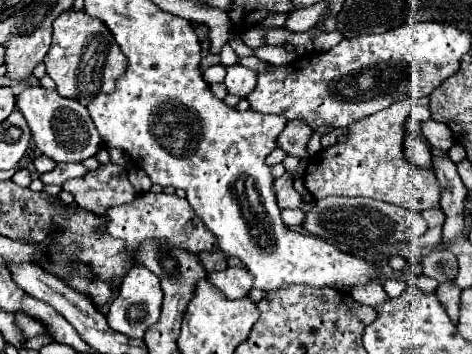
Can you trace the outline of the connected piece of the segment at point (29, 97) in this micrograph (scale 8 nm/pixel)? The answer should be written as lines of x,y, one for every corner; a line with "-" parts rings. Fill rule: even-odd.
28,86
18,96
18,110
24,114
36,148
52,158
54,162
82,162
96,154
102,146
102,138
96,132
96,126
86,110
72,98
62,98
56,90
42,86

